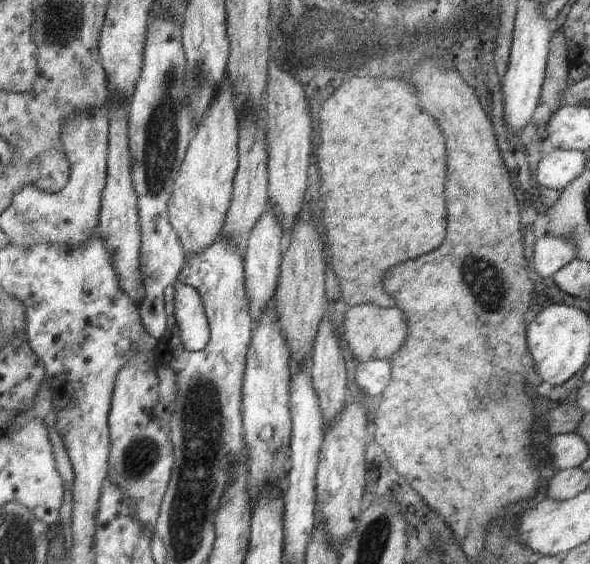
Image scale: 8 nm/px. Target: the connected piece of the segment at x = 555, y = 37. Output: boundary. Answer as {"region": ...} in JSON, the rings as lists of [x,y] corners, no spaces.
{"region":[[[561,27],[556,30],[552,28],[548,41],[544,78],[539,94],[539,102],[550,108],[550,114],[563,104],[559,100],[564,99],[563,88],[568,82],[566,75],[569,69],[566,39],[561,33]]]}

